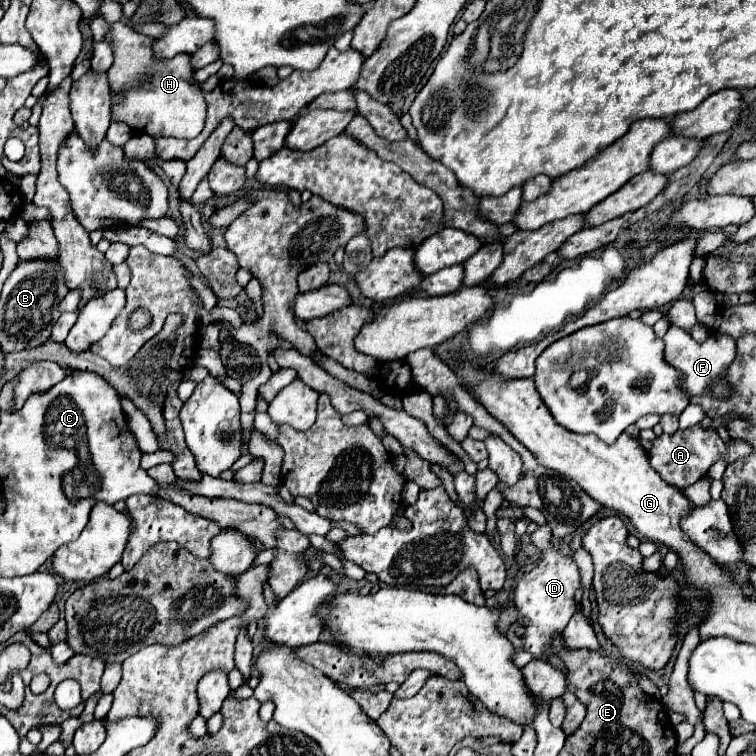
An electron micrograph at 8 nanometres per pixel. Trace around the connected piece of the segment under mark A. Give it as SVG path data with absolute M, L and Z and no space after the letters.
M691 426L687 430L677 430L675 434L663 434L659 438L653 440L653 446L649 450L649 462L651 466L661 474L661 478L665 482L669 482L671 486L677 486L679 490L685 490L687 486L695 484L699 478L707 476L709 468L719 462L725 460L727 464L739 460L739 458L747 458L753 454L753 446L749 442L723 442L719 432L715 428L703 428L703 426Z

